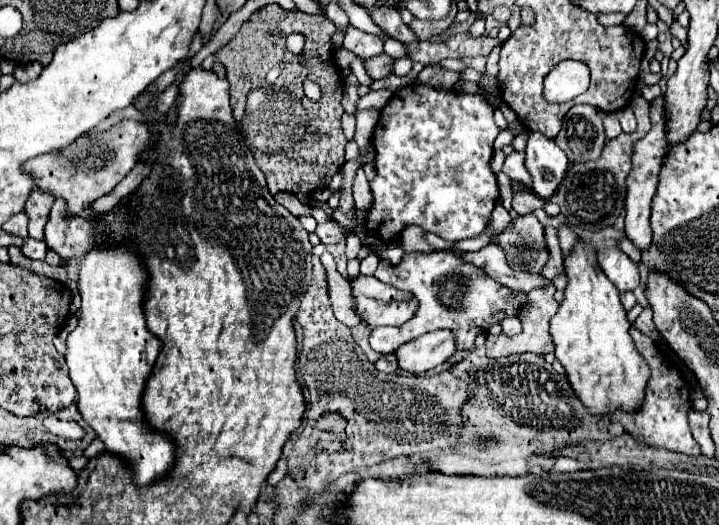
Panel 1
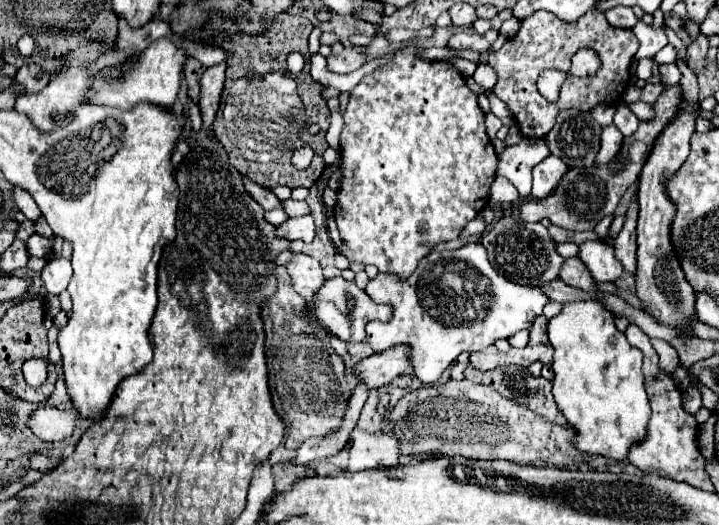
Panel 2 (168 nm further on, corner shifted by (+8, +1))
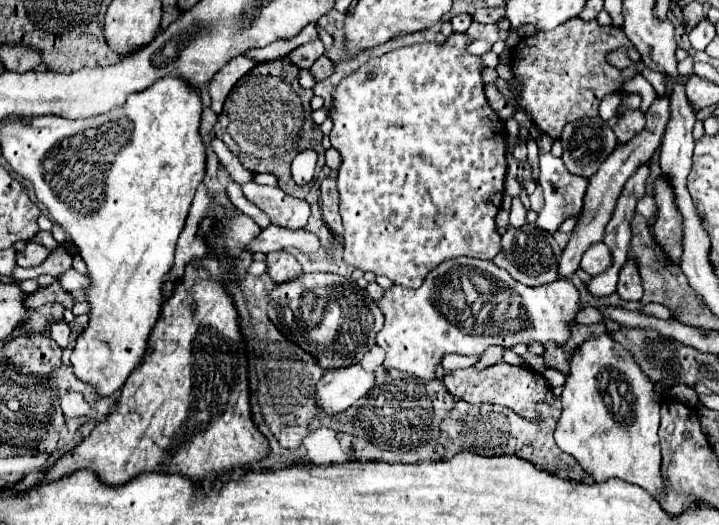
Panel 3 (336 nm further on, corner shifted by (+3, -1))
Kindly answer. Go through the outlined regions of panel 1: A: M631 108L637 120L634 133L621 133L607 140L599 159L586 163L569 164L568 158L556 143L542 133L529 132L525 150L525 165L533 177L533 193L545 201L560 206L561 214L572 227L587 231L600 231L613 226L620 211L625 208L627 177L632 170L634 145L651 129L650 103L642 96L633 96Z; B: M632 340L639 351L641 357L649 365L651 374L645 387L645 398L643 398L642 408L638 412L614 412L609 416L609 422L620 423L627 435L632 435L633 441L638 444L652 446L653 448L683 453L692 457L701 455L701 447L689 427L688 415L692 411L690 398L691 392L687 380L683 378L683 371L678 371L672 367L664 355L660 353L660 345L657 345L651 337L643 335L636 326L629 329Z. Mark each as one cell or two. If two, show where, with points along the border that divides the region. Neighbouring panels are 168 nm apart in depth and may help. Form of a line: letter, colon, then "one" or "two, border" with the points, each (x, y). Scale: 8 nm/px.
A: two, border (570, 165), (561, 182), (547, 200)
B: one

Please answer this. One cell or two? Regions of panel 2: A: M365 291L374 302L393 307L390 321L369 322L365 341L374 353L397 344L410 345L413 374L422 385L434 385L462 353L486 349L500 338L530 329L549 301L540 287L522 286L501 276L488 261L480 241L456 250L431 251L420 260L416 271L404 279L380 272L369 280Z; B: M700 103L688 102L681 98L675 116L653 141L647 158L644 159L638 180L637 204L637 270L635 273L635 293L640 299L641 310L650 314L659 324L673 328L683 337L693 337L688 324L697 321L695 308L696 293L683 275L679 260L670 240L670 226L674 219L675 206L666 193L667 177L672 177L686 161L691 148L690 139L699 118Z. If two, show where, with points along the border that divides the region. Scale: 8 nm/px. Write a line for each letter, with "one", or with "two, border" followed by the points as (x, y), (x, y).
A: one
B: one

